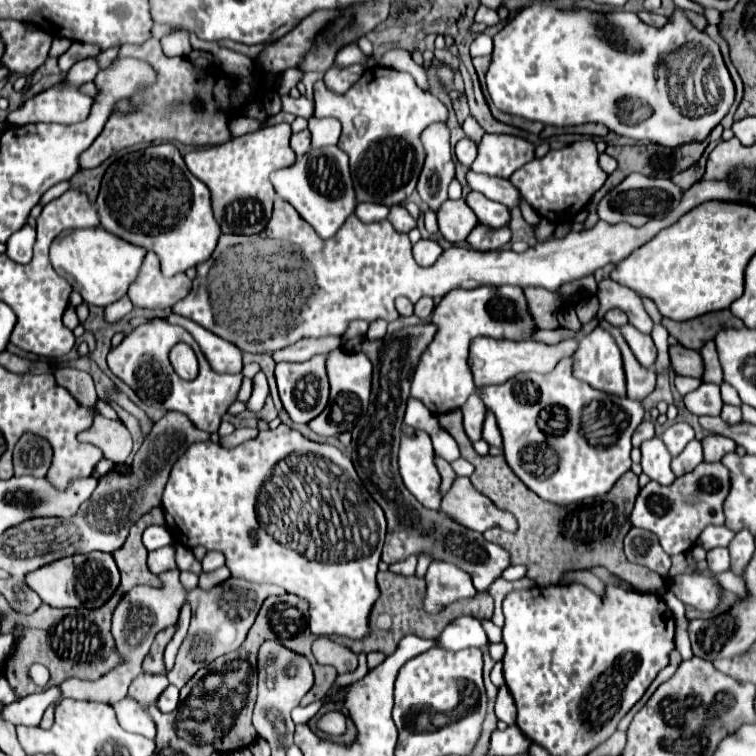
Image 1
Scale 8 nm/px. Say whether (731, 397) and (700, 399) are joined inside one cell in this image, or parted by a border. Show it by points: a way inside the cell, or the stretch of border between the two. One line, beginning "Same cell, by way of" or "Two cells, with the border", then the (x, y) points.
Two cells, with the border (720, 385), (720, 393), (724, 405)

